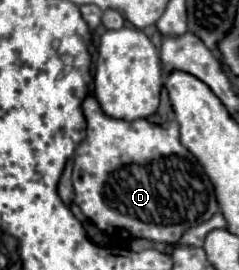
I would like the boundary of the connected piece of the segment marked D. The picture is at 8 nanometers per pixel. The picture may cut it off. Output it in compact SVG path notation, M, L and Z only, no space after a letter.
M92 95L82 101L82 111L88 127L86 139L74 151L74 203L100 231L112 237L124 235L124 239L150 239L174 245L186 229L200 225L218 213L214 185L204 171L200 179L200 163L180 143L180 127L176 121L156 125L146 119L112 119L102 113L98 101Z

